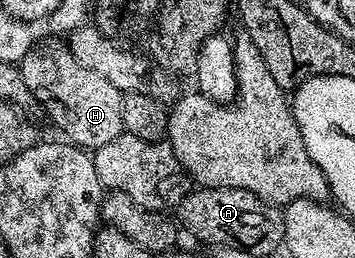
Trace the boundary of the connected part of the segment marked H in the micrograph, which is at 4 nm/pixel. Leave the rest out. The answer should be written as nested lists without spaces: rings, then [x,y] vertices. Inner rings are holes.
[[[62,39],[39,40],[20,62],[22,78],[31,98],[43,101],[50,117],[62,128],[61,136],[87,151],[104,147],[124,131],[122,128],[123,90],[116,88],[104,75],[88,71],[76,61],[69,44]]]

